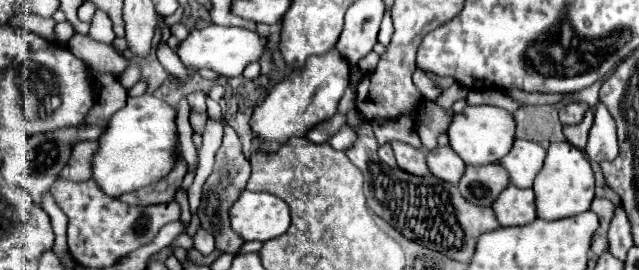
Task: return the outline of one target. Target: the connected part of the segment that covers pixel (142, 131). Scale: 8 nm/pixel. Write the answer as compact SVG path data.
M142 94L138 98L128 98L126 108L112 116L104 136L100 136L100 150L92 160L92 178L108 196L116 198L168 176L176 166L178 156L176 110L152 94Z

